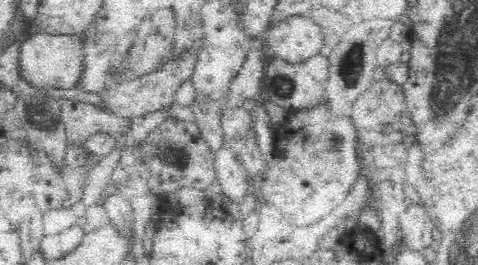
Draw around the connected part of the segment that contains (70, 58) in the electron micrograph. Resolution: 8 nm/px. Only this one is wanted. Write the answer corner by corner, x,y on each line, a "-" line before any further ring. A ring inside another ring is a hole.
26,31
22,35
22,42
19,47
19,71
27,81
33,85
43,85
50,89
51,93
58,98
75,94
83,73
84,49
82,37
77,35
33,35
33,31
-
27,35
29,39
25,39

